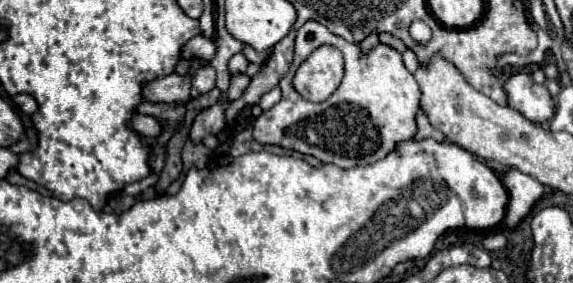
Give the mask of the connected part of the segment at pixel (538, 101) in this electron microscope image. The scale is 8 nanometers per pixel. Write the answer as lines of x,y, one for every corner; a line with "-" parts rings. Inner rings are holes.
515,73
505,81
505,93
509,107
517,109
529,121
545,123
555,113
555,103
545,89
545,85
537,85
531,81
527,73

